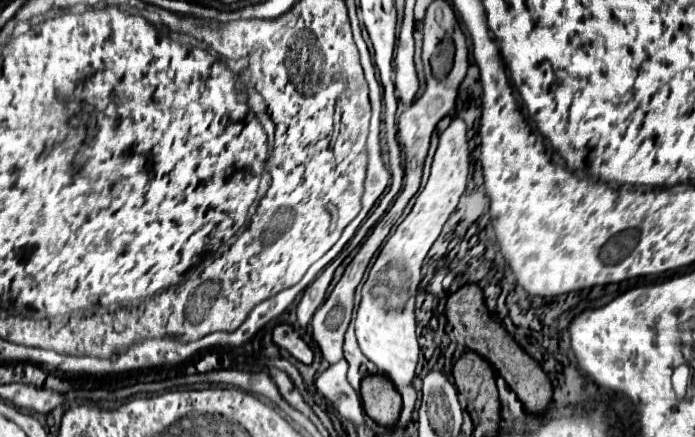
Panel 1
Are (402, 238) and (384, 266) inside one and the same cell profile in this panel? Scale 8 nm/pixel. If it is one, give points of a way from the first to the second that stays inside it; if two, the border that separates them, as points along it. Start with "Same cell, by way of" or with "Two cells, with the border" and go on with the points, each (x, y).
Same cell, by way of (392, 254)

